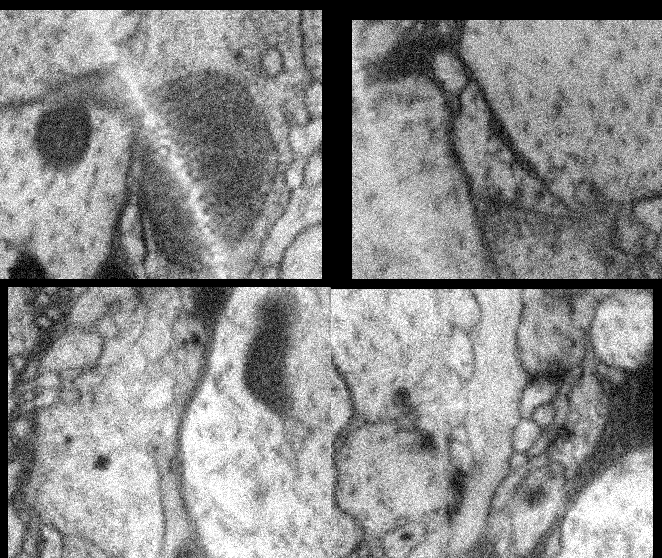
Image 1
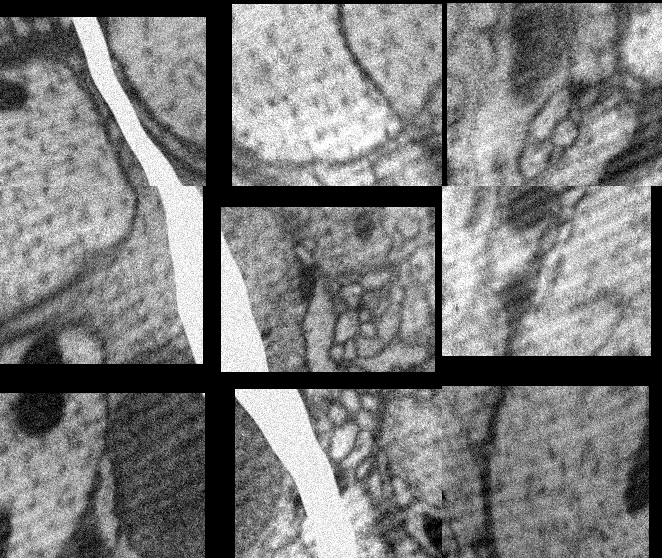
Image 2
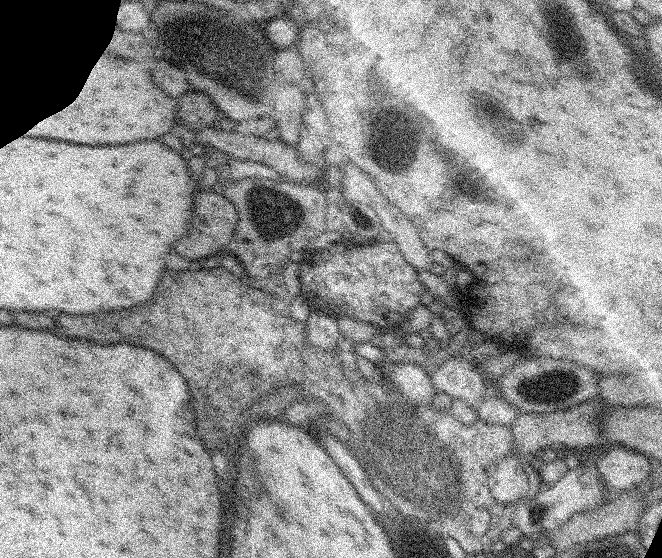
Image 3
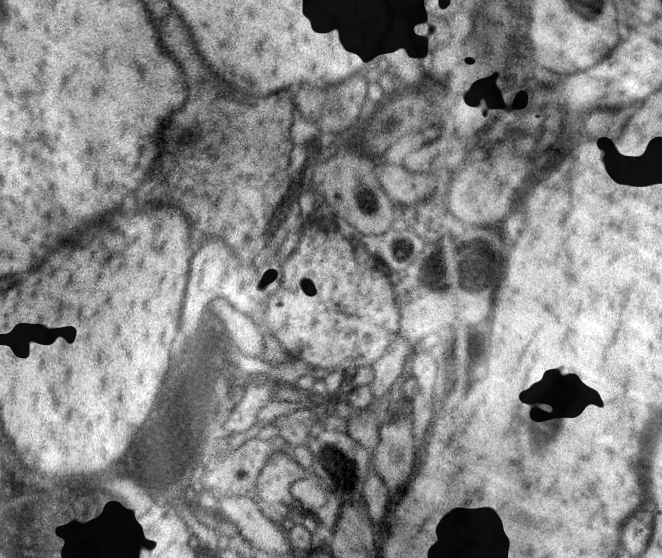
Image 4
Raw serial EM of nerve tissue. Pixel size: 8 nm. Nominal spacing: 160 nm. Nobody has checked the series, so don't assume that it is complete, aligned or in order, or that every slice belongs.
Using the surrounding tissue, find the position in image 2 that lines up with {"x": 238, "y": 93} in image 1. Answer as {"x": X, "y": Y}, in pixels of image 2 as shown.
{"x": 197, "y": 403}

